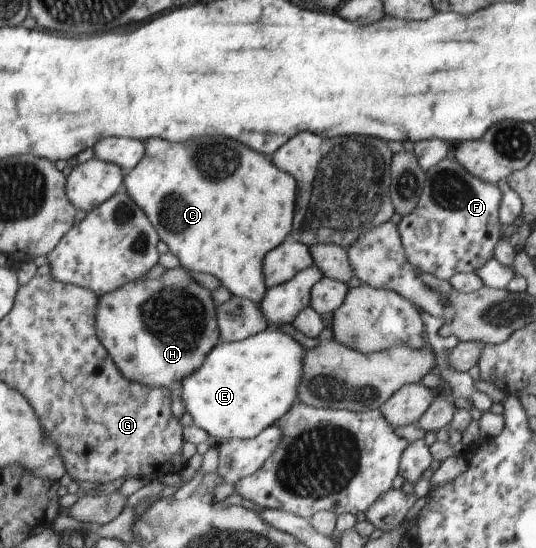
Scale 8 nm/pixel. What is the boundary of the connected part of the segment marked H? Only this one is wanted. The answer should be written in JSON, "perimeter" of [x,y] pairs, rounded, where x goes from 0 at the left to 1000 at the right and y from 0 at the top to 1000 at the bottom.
{"perimeter":[[[341,487],[312,493],[295,509],[267,507],[185,542],[179,562],[179,611],[226,682],[284,708],[336,714],[336,697],[381,662],[390,641],[407,626],[405,560],[394,535],[377,527]]]}

